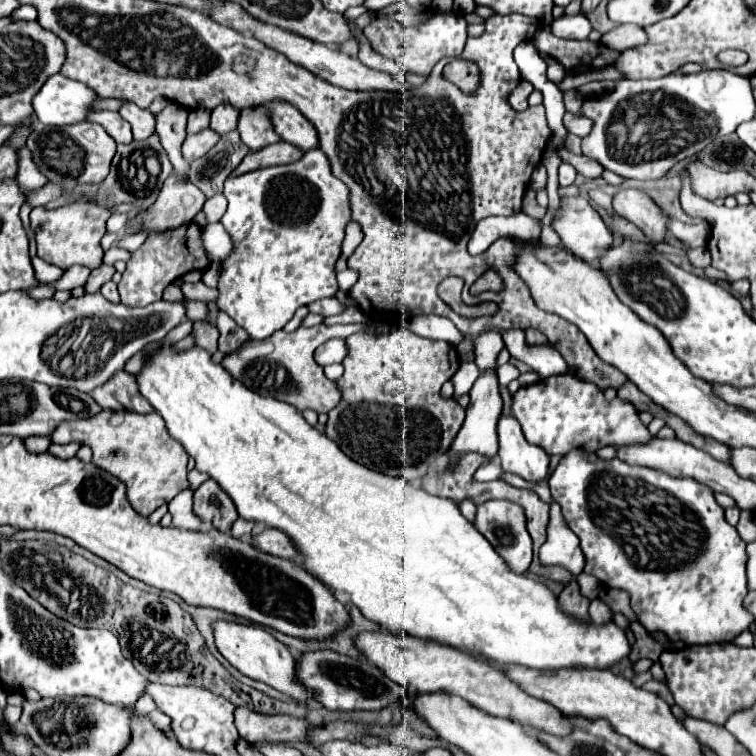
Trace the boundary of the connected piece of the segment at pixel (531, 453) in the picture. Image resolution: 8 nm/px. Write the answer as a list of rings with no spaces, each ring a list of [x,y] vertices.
[[[501,415],[497,425],[497,437],[499,437],[497,455],[505,471],[515,473],[527,481],[539,481],[547,477],[549,455],[541,447],[527,443],[519,427],[519,421],[515,421],[509,415]]]

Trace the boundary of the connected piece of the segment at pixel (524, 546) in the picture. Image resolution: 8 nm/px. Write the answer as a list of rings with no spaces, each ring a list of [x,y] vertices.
[[[487,501],[477,507],[475,527],[493,545],[493,549],[503,557],[513,573],[525,573],[531,565],[531,537],[525,529],[523,509],[511,501]]]

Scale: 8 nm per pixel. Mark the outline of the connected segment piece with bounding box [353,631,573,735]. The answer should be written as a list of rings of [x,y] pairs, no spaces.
[[[363,631],[355,639],[355,649],[377,669],[381,669],[391,681],[423,691],[433,693],[437,689],[443,689],[451,695],[459,695],[465,701],[469,701],[473,707],[483,709],[485,713],[491,713],[495,717],[507,717],[513,721],[519,721],[521,725],[533,725],[543,731],[551,731],[553,735],[567,735],[571,733],[571,719],[561,715],[559,709],[553,705],[535,699],[521,691],[517,683],[507,679],[499,669],[493,665],[481,661],[479,657],[469,655],[467,651],[447,647],[435,641],[427,639],[415,639],[413,635],[395,635],[389,631]]]

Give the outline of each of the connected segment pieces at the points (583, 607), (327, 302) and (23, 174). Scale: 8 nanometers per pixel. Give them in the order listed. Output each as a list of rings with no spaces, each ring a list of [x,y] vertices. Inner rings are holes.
[[[571,581],[559,595],[559,605],[561,605],[561,611],[575,617],[575,619],[583,619],[583,621],[591,621],[589,617],[589,599],[583,597],[579,593],[579,585],[577,581]]]
[[[331,297],[331,299],[321,299],[319,305],[321,305],[321,313],[323,313],[323,315],[337,315],[339,311],[343,311],[343,305],[341,305],[335,297]]]
[[[19,149],[19,175],[17,175],[19,187],[27,187],[27,191],[41,189],[47,183],[47,177],[35,167],[31,153],[27,149]]]

